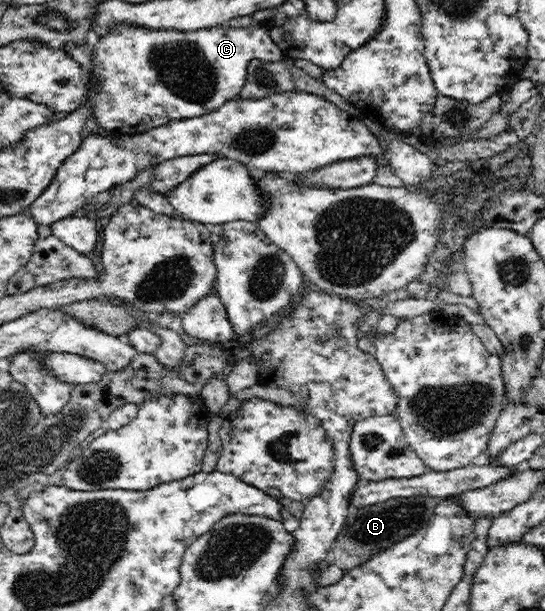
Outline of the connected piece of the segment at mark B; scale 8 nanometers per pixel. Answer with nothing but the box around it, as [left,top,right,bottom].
[329,495,439,570]

